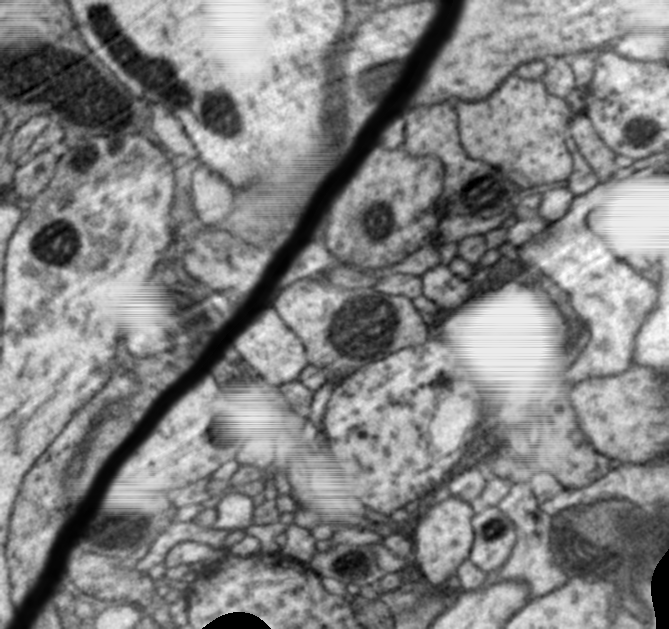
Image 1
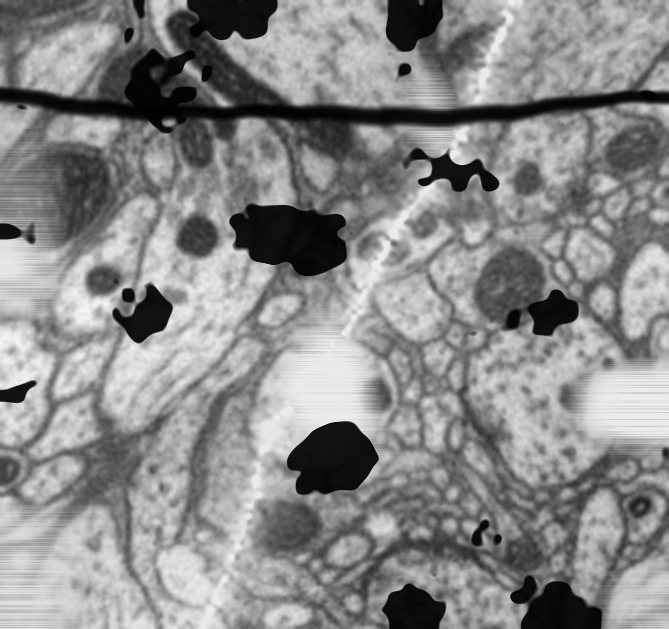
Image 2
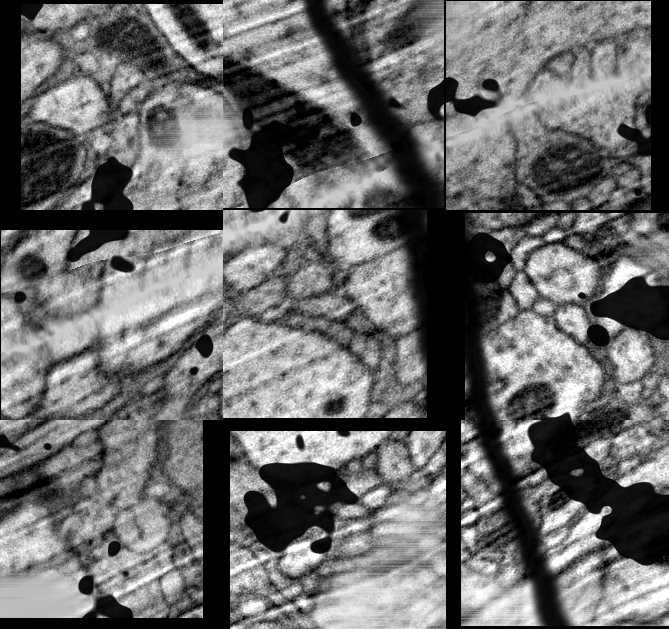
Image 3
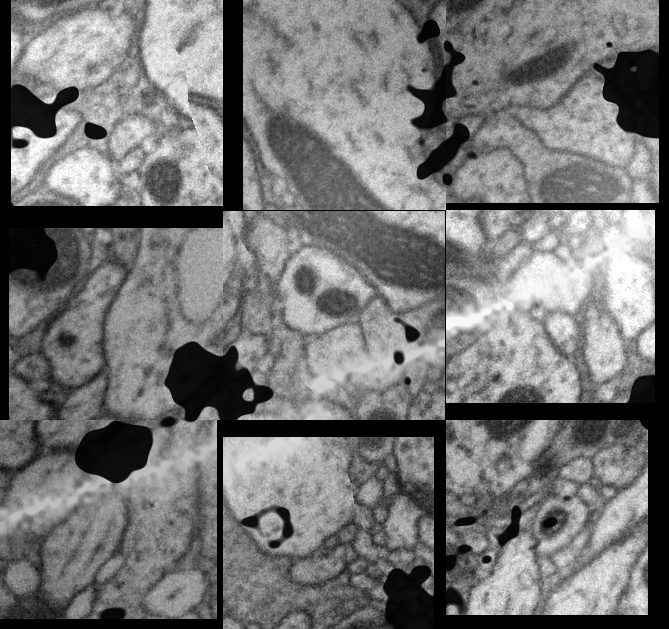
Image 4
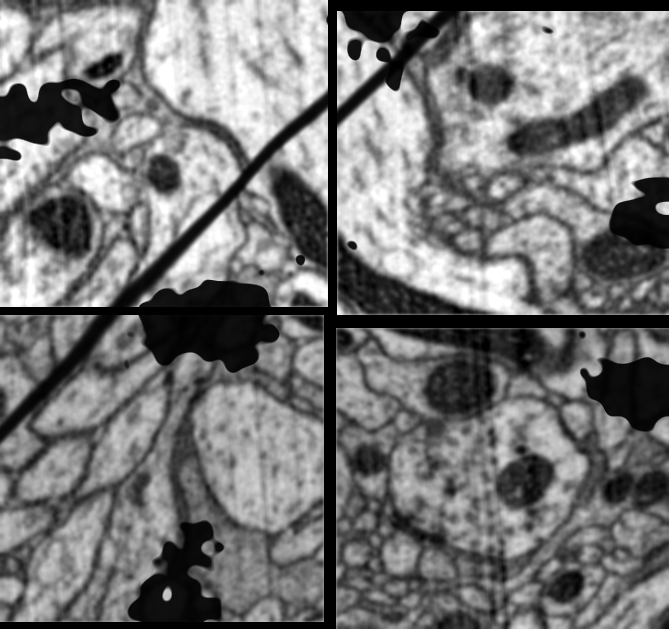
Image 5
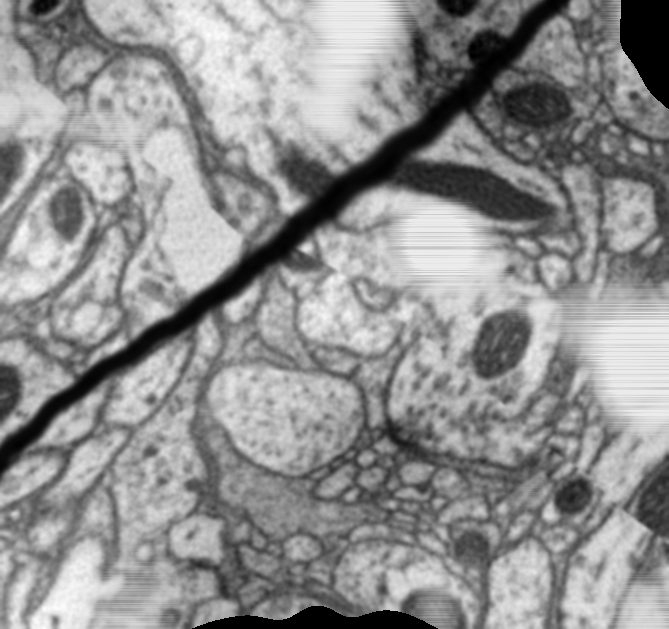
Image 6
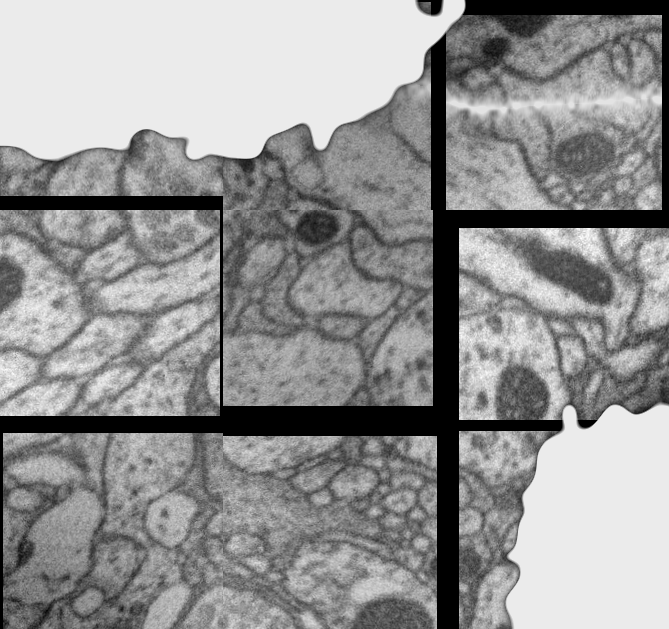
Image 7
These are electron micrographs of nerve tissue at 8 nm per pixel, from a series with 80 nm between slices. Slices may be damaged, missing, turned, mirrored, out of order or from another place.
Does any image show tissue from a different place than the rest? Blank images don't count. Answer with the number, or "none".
none

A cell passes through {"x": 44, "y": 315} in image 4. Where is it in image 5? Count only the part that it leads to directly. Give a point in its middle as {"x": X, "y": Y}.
{"x": 54, "y": 241}

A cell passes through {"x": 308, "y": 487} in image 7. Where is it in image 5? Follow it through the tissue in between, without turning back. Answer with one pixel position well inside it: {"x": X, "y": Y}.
{"x": 305, "y": 545}

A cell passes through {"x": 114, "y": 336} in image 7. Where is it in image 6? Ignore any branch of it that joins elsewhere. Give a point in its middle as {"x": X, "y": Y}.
{"x": 73, "y": 417}

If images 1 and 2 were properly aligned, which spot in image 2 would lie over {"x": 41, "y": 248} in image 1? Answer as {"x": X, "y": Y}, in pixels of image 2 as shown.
{"x": 177, "y": 242}

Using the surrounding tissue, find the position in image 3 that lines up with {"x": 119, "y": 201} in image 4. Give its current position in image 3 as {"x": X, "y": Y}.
{"x": 121, "y": 133}

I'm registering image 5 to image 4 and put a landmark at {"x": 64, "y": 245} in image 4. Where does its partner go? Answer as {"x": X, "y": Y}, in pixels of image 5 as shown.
{"x": 69, "y": 222}

